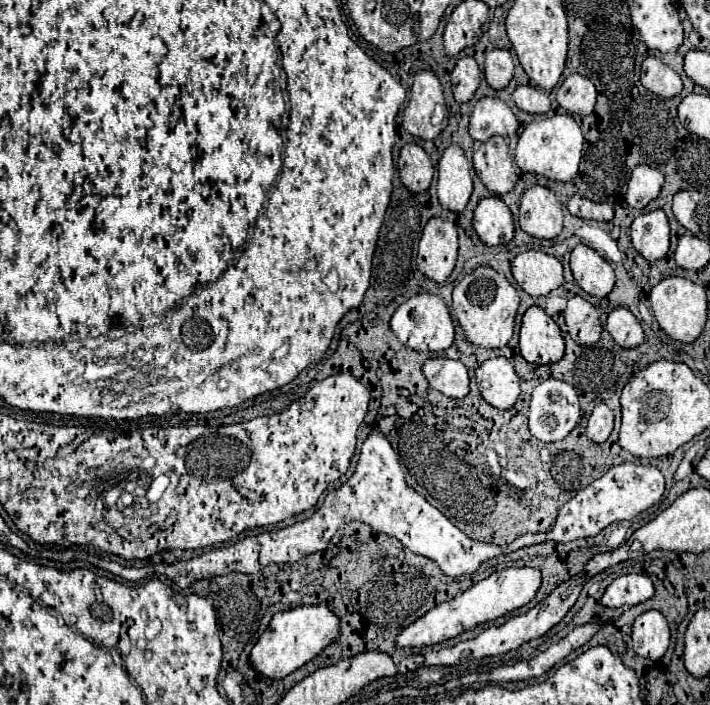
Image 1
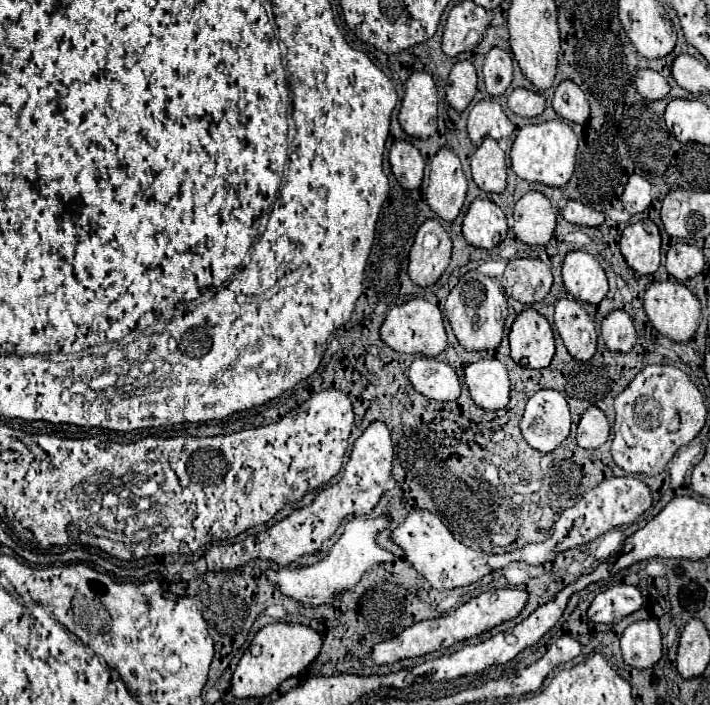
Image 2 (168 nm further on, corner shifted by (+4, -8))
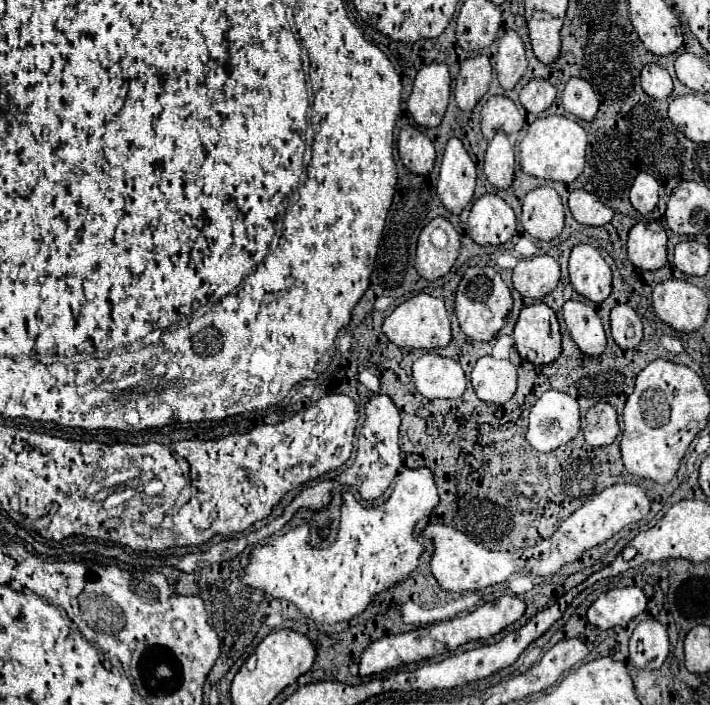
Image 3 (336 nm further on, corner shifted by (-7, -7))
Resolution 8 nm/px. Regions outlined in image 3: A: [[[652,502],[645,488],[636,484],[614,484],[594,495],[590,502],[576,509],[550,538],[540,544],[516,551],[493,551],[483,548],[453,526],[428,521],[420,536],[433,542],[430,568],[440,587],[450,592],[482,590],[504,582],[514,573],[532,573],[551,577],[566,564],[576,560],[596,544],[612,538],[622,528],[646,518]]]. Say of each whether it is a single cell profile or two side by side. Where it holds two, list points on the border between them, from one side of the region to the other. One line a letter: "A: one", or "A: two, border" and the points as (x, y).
A: one

